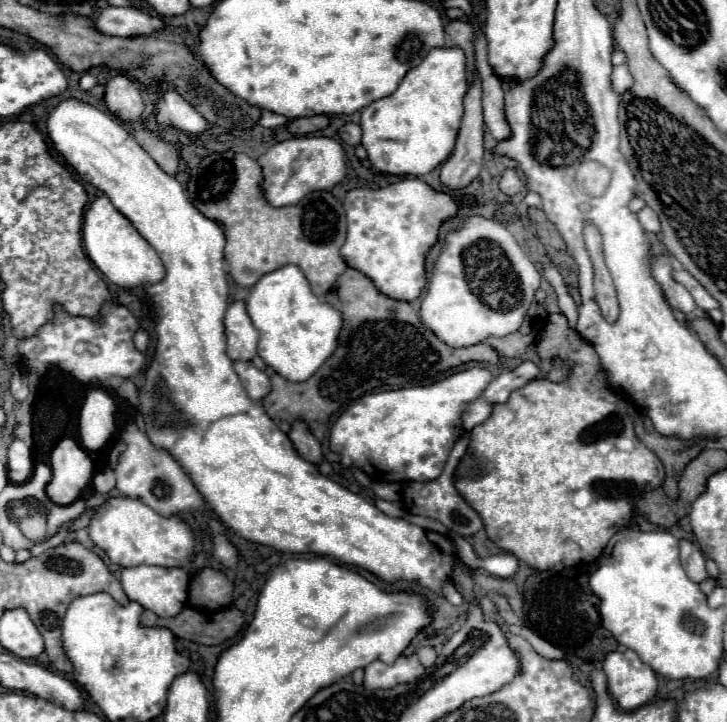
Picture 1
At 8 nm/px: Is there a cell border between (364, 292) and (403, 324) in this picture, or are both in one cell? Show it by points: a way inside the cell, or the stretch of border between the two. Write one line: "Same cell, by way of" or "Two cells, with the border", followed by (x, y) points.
Same cell, by way of (401, 325)

